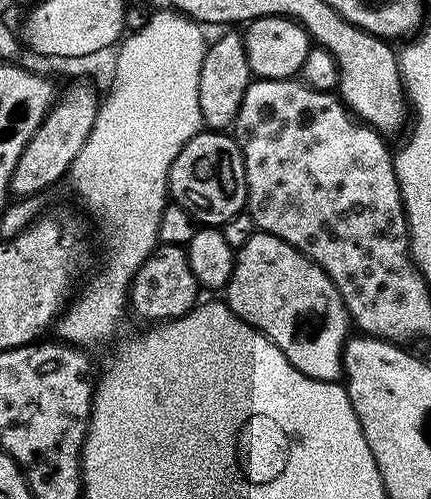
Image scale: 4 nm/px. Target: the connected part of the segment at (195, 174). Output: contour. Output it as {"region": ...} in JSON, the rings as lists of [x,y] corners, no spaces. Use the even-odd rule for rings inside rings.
{"region":[[[204,129],[194,135],[173,161],[167,178],[167,190],[170,202],[181,205],[181,209],[185,209],[199,225],[222,228],[223,223],[237,218],[241,213],[244,214],[247,206],[247,174],[243,164],[243,150],[240,149],[234,134]]]}

